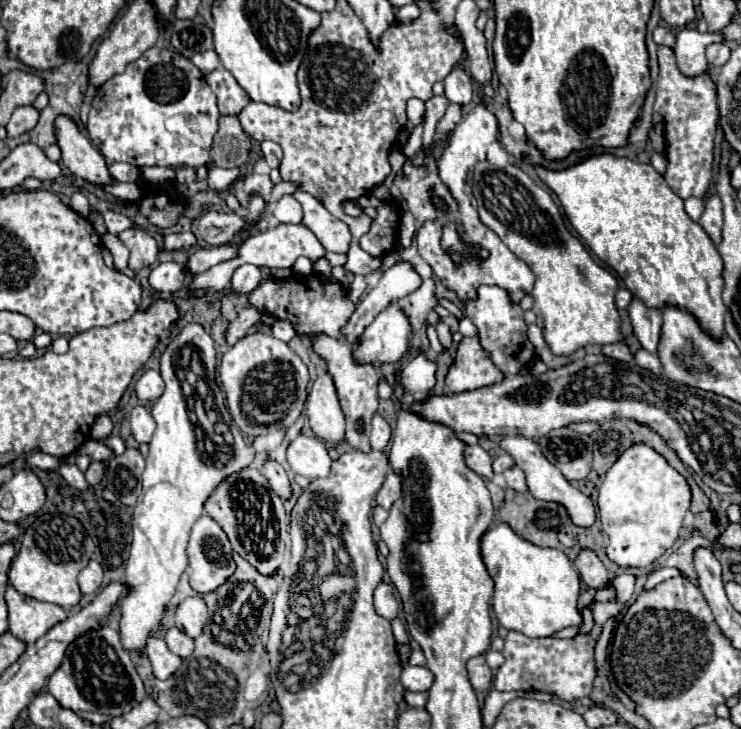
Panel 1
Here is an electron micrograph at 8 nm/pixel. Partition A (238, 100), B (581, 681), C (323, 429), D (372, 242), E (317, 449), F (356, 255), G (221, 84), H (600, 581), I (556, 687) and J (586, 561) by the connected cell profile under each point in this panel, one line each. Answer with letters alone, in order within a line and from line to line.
A G
B I
C
D
E
F
H J

